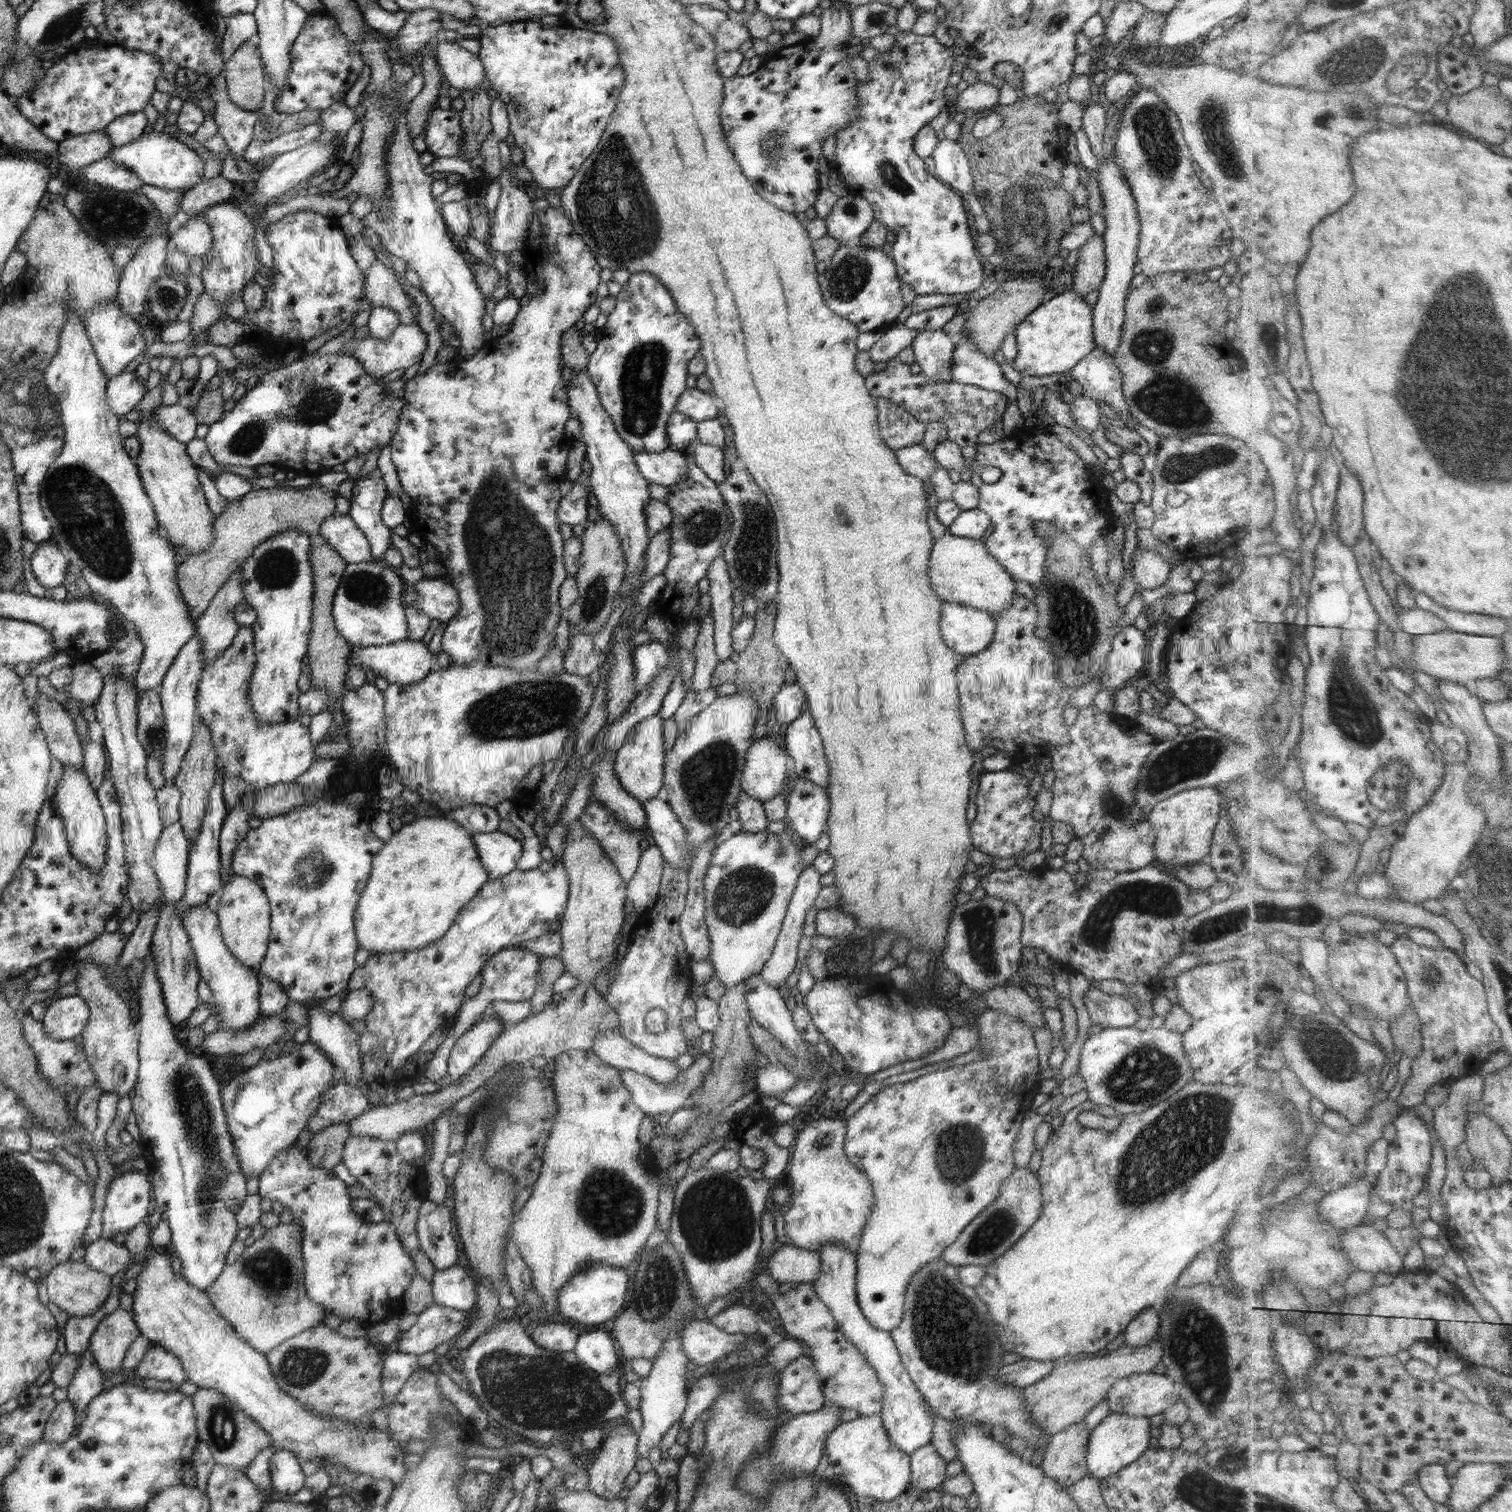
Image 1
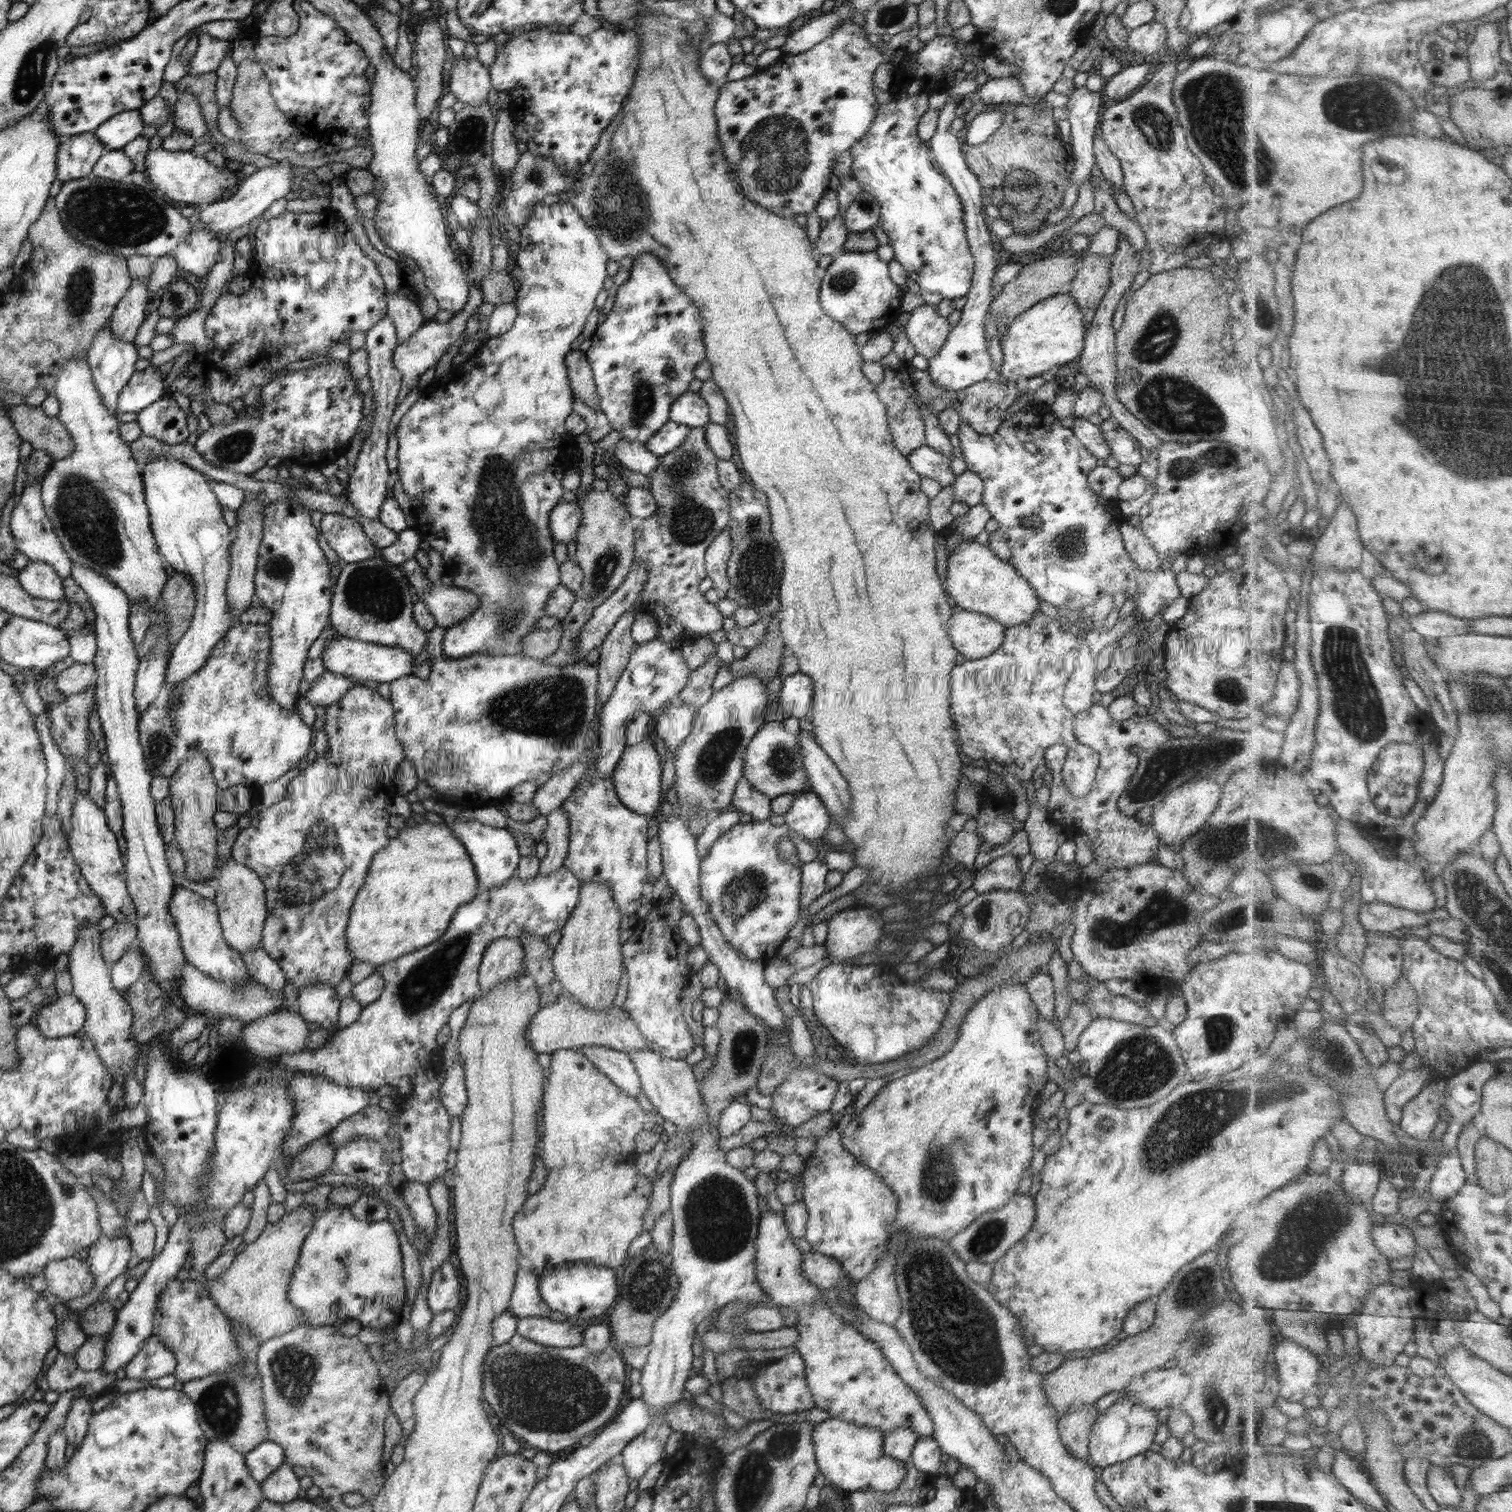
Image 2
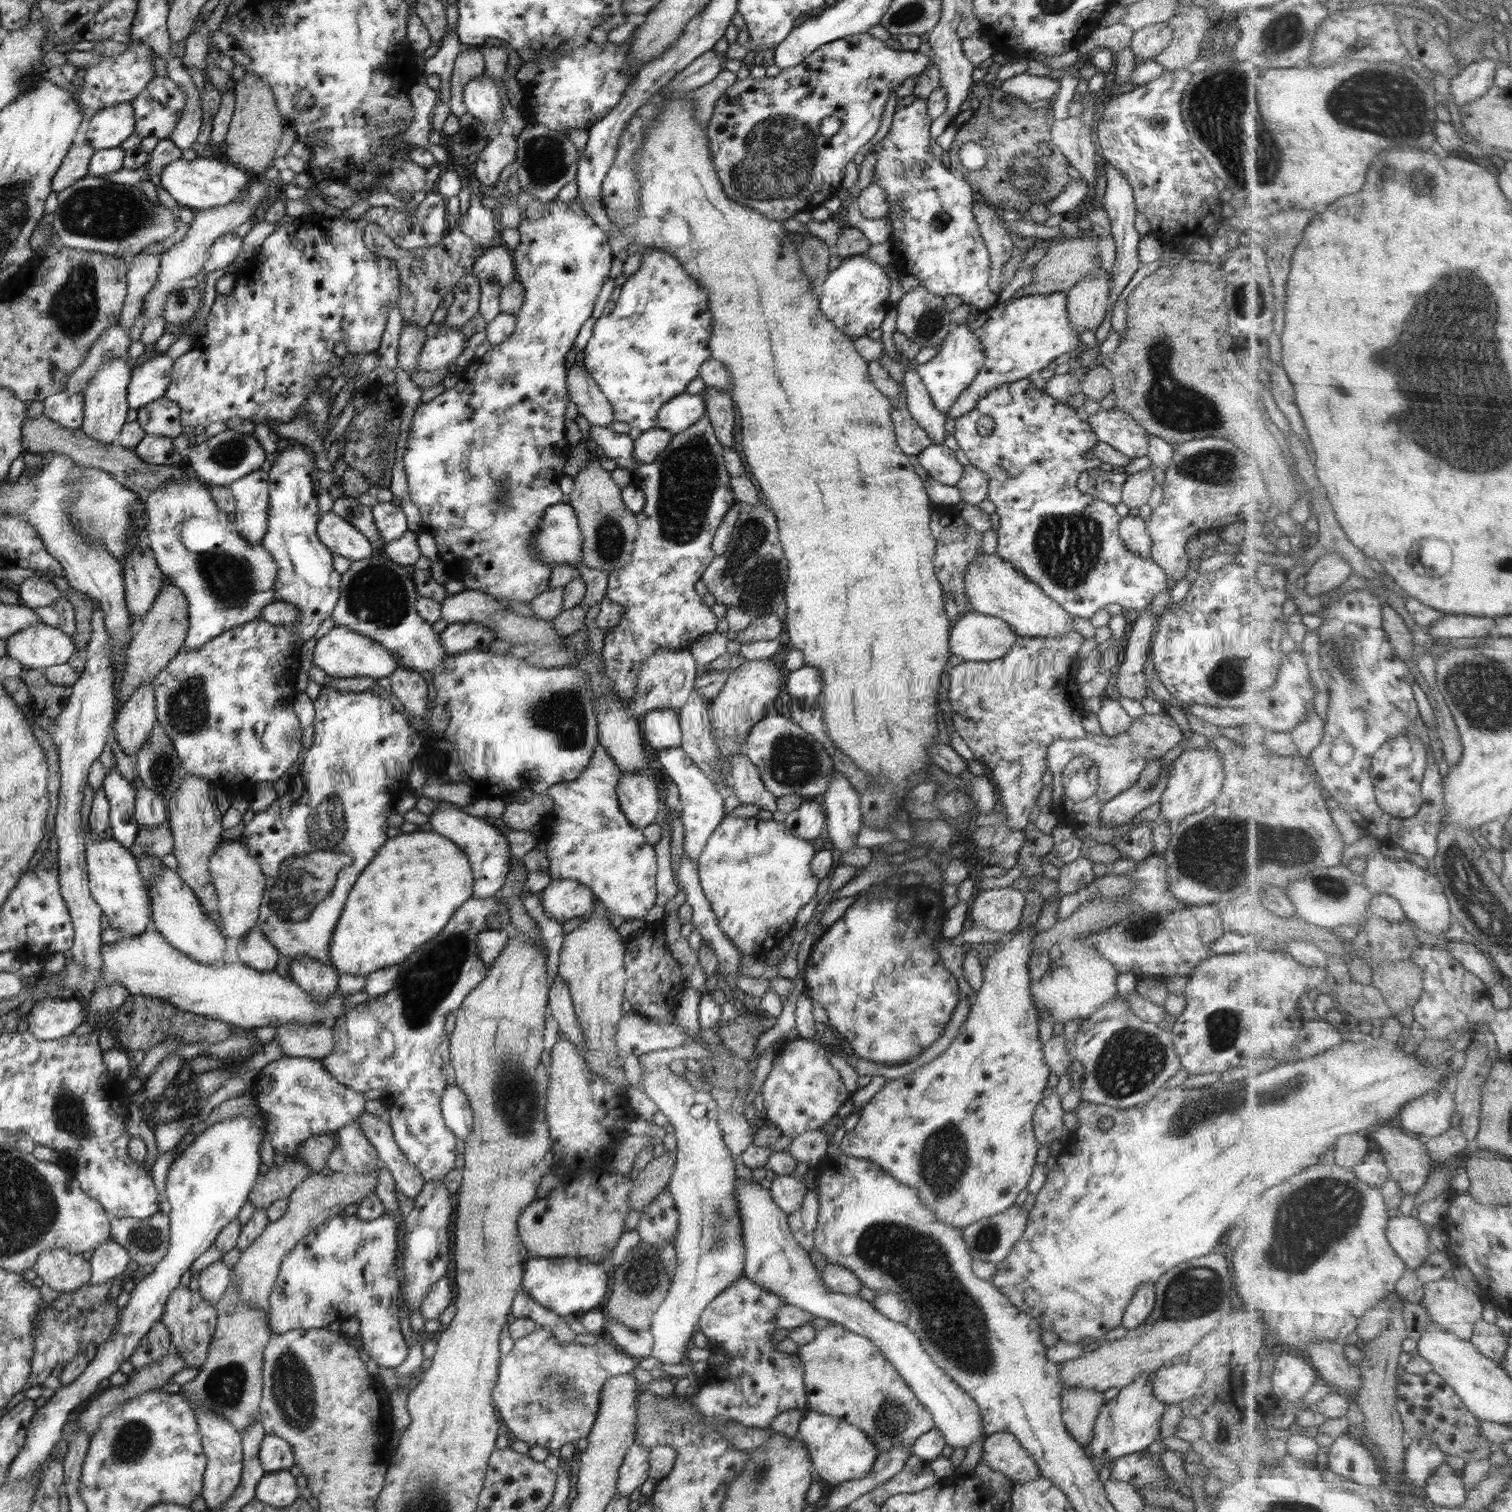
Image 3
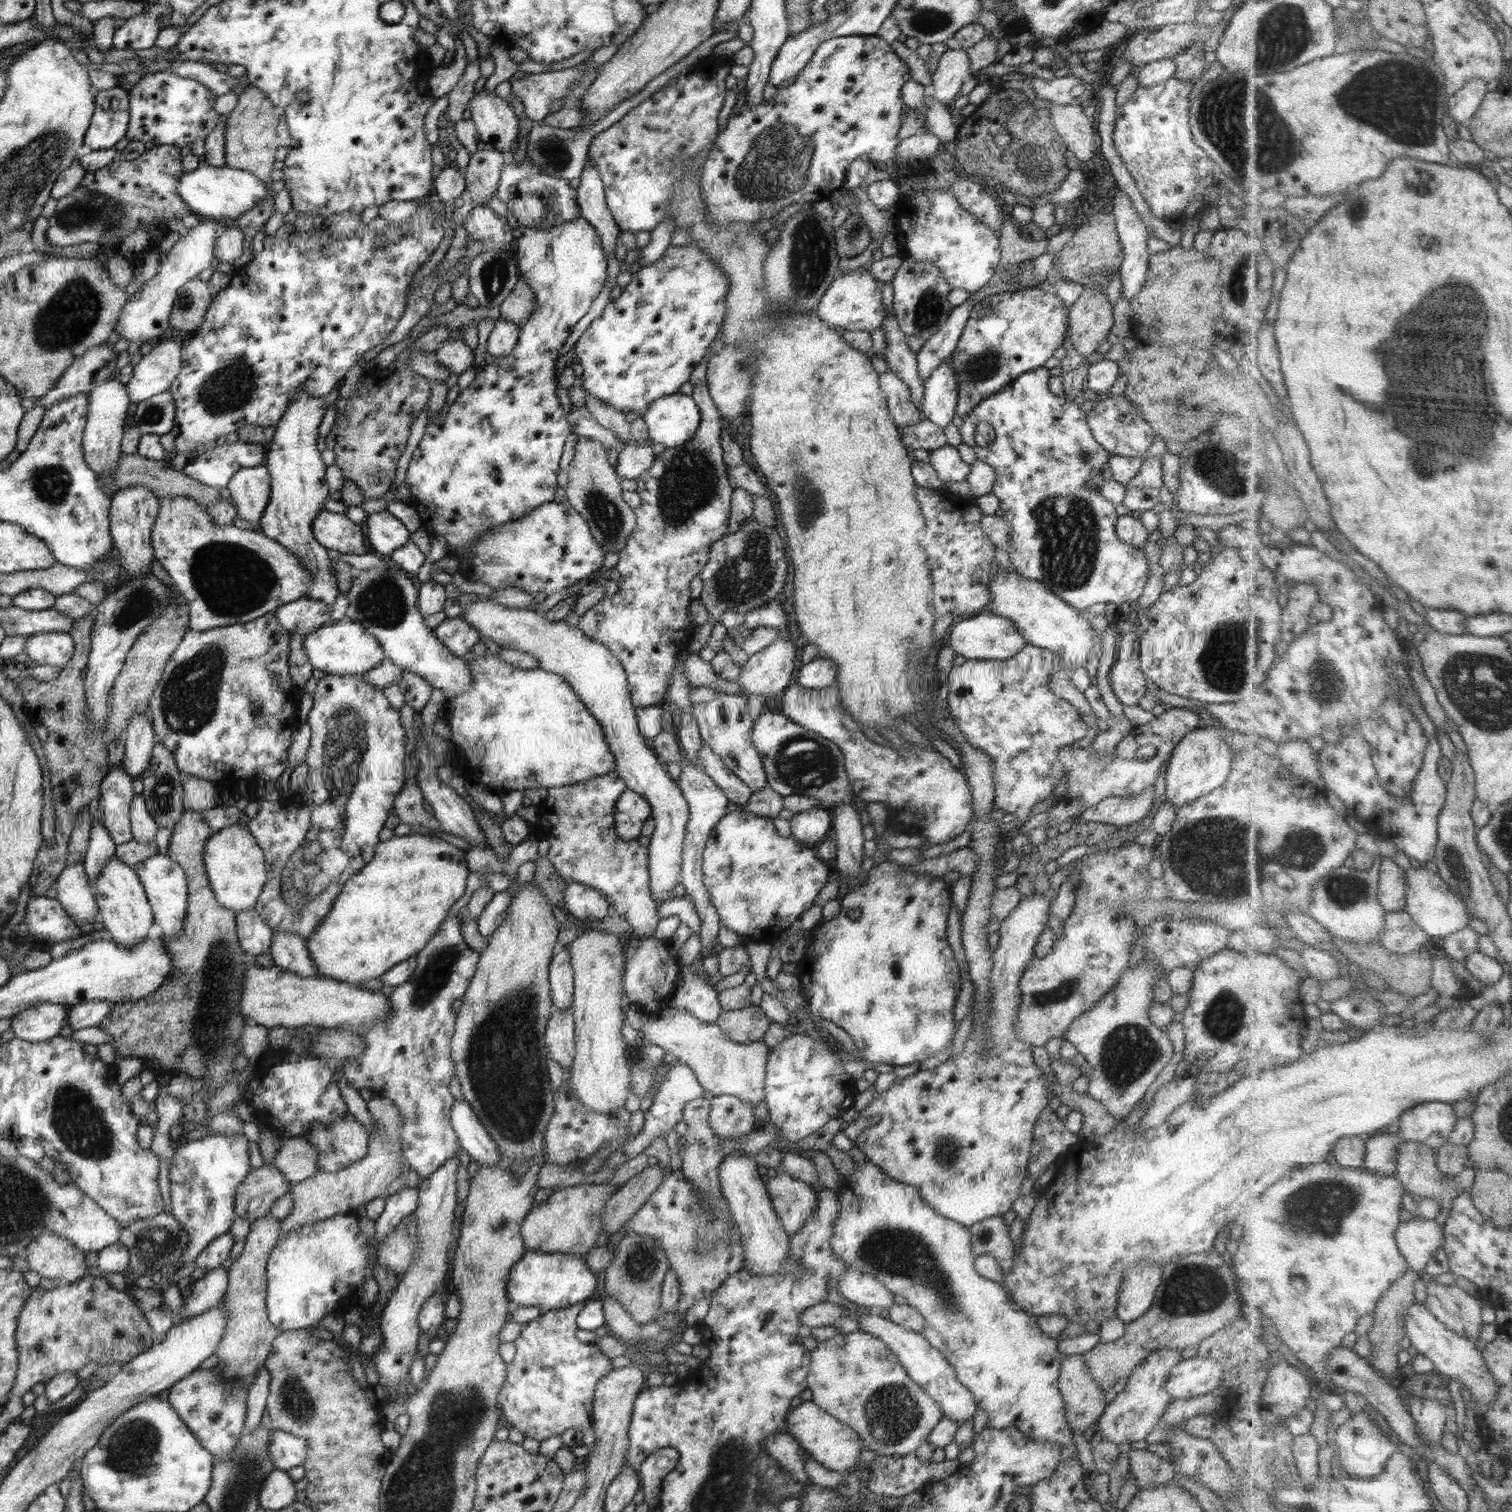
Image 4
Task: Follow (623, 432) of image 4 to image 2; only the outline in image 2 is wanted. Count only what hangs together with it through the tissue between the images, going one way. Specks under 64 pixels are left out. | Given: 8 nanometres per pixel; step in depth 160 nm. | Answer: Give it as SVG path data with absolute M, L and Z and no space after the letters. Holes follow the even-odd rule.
M571 349L565 356L565 363L573 396L580 398L586 406L600 410L600 397L593 379L593 370L585 353L579 349L575 351Z

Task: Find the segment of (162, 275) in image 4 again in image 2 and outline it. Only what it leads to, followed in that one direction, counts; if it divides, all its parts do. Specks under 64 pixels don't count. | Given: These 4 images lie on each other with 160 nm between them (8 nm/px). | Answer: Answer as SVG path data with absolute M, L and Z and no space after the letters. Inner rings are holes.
M284 161L277 164L277 166L270 166L269 168L260 168L257 172L250 176L243 176L242 180L234 189L233 196L226 200L212 204L200 205L197 208L200 221L204 223L204 230L210 233L230 233L236 228L250 225L252 221L262 218L264 211L270 208L270 205L281 198L289 198L291 194L292 178L294 177L292 171L292 162Z

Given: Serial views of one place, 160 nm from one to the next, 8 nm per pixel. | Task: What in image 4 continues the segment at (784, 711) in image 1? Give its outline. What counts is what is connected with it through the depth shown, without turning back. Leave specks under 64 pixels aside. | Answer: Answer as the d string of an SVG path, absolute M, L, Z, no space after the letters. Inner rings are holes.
M817 658L799 666L793 682L811 689L833 686L836 684L836 666L832 660Z

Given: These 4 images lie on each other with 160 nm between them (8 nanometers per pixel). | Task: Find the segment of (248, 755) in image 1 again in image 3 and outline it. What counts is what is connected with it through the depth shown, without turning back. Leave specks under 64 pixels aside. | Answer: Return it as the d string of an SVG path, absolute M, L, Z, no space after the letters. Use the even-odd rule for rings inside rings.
M262 617L252 620L239 627L231 628L231 631L224 632L220 637L216 637L211 643L204 645L200 650L196 648L194 652L181 650L176 658L172 660L165 671L160 673L159 677L152 682L155 687L155 709L158 712L158 723L164 727L165 733L172 741L175 753L178 755L182 767L187 774L200 777L200 779L212 780L213 782L223 785L227 792L226 797L229 808L234 800L248 800L252 802L256 794L256 786L258 783L270 782L275 783L282 774L296 762L300 750L302 750L302 730L300 730L300 722L292 710L292 700L296 690L294 686L294 670L298 670L300 664L298 662L298 654L295 653L296 640L298 637L292 632L292 628L286 628L280 625L272 624L271 621L264 620ZM292 668L292 674L286 674L286 670Z

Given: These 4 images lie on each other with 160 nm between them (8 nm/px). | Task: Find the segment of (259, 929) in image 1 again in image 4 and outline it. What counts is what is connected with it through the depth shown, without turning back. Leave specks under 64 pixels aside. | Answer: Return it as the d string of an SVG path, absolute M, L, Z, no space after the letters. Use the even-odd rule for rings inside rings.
M238 822L214 831L207 840L203 863L215 895L226 908L231 909L236 915L255 908L267 884L268 875L263 850L250 830L246 830Z

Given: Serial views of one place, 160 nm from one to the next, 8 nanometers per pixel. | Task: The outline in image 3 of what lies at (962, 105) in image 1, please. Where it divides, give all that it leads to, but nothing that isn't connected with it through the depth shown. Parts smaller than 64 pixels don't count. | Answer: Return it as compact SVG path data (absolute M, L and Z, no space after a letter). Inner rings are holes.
M1022 73L1002 81L1000 89L1004 94L1010 93L1021 98L1024 102L1032 103L1037 100L1054 100L1060 88L1060 81L1050 76L1036 76Z

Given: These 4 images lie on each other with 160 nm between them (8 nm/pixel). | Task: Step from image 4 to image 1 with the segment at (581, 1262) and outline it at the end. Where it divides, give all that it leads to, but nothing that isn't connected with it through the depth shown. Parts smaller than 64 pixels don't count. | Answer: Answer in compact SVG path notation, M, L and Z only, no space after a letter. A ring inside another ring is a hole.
M592 1265L583 1271L578 1271L566 1284L563 1284L557 1294L559 1313L582 1324L600 1324L614 1318L614 1314L618 1314L626 1304L627 1271L626 1268L606 1265Z

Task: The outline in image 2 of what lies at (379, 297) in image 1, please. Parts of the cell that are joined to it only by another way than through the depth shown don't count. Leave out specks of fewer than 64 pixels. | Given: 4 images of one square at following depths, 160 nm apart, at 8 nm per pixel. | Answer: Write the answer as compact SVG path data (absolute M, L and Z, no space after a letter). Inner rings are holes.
M384 292L387 296L387 315L394 323L400 342L406 342L425 322L420 308L408 296L400 293Z

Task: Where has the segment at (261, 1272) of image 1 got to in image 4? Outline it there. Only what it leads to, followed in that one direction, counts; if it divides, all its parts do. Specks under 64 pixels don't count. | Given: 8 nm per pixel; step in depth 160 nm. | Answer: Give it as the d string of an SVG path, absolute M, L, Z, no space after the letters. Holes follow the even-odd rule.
M375 1095L367 1102L367 1109L376 1123L376 1134L370 1136L370 1151L367 1156L350 1167L338 1172L318 1170L310 1179L291 1186L294 1210L281 1221L279 1240L289 1232L307 1224L331 1219L336 1215L356 1213L358 1206L365 1206L379 1197L388 1195L390 1184L400 1176L403 1168L402 1127L399 1108L388 1097Z

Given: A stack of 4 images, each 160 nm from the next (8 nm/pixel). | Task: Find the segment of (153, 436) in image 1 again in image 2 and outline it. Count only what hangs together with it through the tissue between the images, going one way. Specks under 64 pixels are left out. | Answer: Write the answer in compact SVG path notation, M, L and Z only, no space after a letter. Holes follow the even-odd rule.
M157 456L154 460L141 465L143 487L146 489L146 503L150 509L151 528L155 540L171 571L183 572L191 576L195 585L195 612L186 635L171 650L170 663L167 667L166 686L168 693L168 710L172 713L172 706L176 704L176 693L173 688L184 684L192 675L200 671L211 653L218 646L219 641L231 631L233 614L227 599L227 580L231 572L231 543L233 542L232 528L226 525L222 517L223 505L218 504L216 493L210 490L204 473L193 469L183 461L174 460L173 456Z

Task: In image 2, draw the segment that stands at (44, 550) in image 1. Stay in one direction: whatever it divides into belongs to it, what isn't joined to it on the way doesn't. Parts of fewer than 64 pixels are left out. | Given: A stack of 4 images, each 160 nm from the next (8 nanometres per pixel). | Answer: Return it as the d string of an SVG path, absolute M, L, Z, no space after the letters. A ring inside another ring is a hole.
M29 561L28 565L18 573L17 579L21 587L34 598L44 600L64 600L65 598L63 579L57 575L55 568L45 562Z

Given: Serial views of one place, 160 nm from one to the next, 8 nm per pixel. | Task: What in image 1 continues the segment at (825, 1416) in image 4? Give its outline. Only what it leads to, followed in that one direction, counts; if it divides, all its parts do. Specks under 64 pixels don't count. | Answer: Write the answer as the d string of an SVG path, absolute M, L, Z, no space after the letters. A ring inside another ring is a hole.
M880 1415L862 1416L840 1423L826 1439L824 1452L829 1462L829 1478L837 1485L850 1486L856 1495L882 1502L894 1500L910 1486L910 1455L904 1454L890 1439Z

